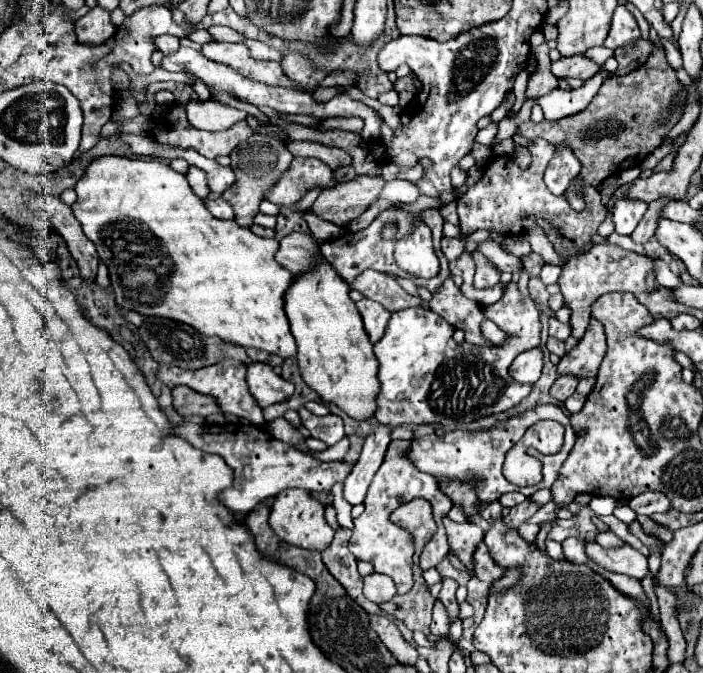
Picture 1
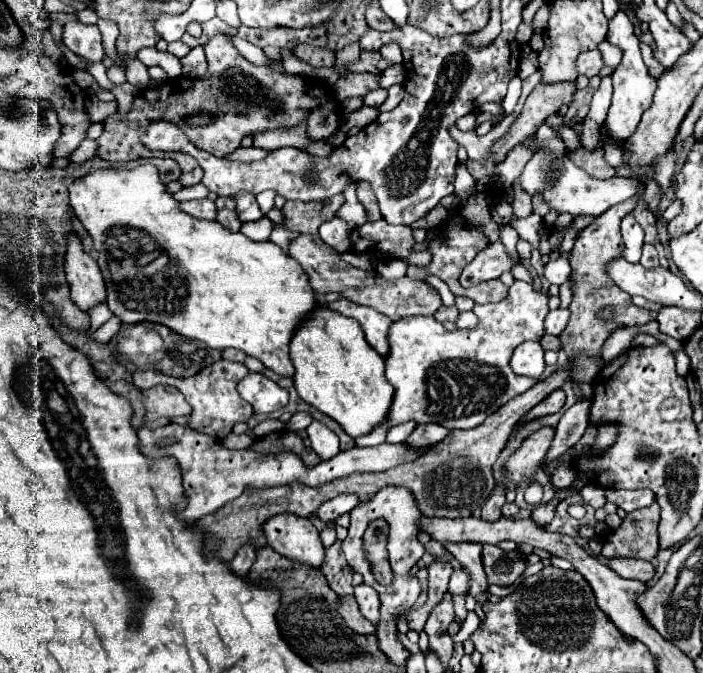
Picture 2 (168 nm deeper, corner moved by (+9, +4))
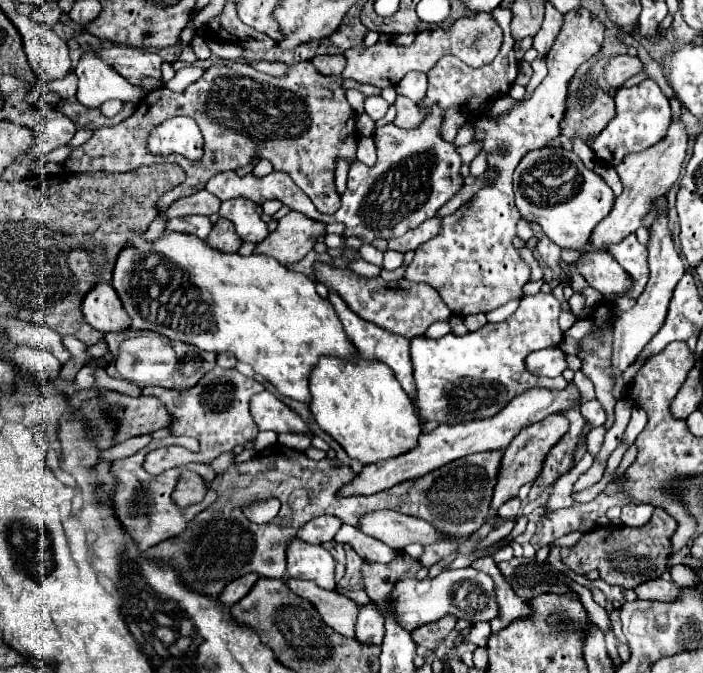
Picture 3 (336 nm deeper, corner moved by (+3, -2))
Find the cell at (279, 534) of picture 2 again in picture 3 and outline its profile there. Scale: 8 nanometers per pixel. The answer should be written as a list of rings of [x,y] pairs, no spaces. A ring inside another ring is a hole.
[[[293,537],[287,547],[287,575],[293,579],[315,581],[321,589],[335,589],[335,559],[323,545],[311,545],[299,537]]]

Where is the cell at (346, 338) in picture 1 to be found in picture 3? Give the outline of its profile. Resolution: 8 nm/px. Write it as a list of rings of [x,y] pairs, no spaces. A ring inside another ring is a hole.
[[[357,351],[353,359],[321,355],[309,375],[309,409],[323,431],[327,431],[349,457],[375,463],[401,455],[417,443],[421,423],[409,395],[403,391],[393,371],[377,359],[363,359]]]

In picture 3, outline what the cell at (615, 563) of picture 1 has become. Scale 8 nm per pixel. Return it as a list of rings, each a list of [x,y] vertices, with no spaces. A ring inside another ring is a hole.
[[[651,579],[645,583],[639,583],[635,587],[635,593],[639,599],[649,599],[649,601],[671,601],[677,597],[679,587],[675,583],[663,581],[663,579]]]

